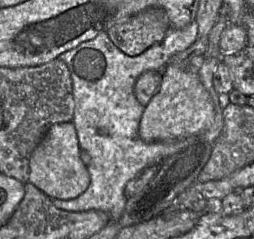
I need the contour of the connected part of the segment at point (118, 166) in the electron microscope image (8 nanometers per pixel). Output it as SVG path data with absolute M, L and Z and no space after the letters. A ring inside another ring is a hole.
M194 20L182 29L170 28L161 42L154 44L140 55L134 57L127 56L118 50L112 44L105 32L101 32L95 38L82 42L75 48L60 54L58 58L66 64L72 82L72 93L74 99L72 123L76 129L78 144L80 149L86 151L90 156L90 162L87 165L90 183L86 191L76 198L69 200L51 199L56 208L69 212L99 210L107 213L110 216L111 221L117 221L121 217L127 201L127 197L124 193L125 185L128 181L137 176L138 173L149 166L160 165L168 157L196 142L208 142L214 144L223 129L222 109L219 104L218 95L213 87L213 74L221 59L216 57L203 57L203 60L201 62L199 61L198 71L199 79L209 92L214 105L215 118L210 129L200 135L153 143L144 142L138 133L144 106L138 102L134 94L134 85L137 78L146 71L162 72L172 56L185 51L197 39L198 26Z

